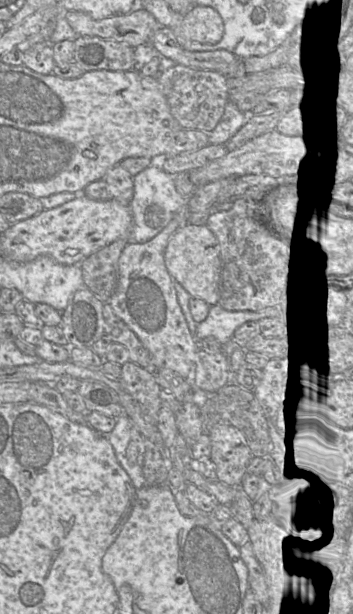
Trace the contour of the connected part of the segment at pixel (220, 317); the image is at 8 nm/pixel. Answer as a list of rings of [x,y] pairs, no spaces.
[[[216,304],[209,309],[208,316],[197,325],[194,336],[211,337],[221,344],[228,343],[241,325],[261,319],[277,319],[277,309],[261,311],[228,311]]]

